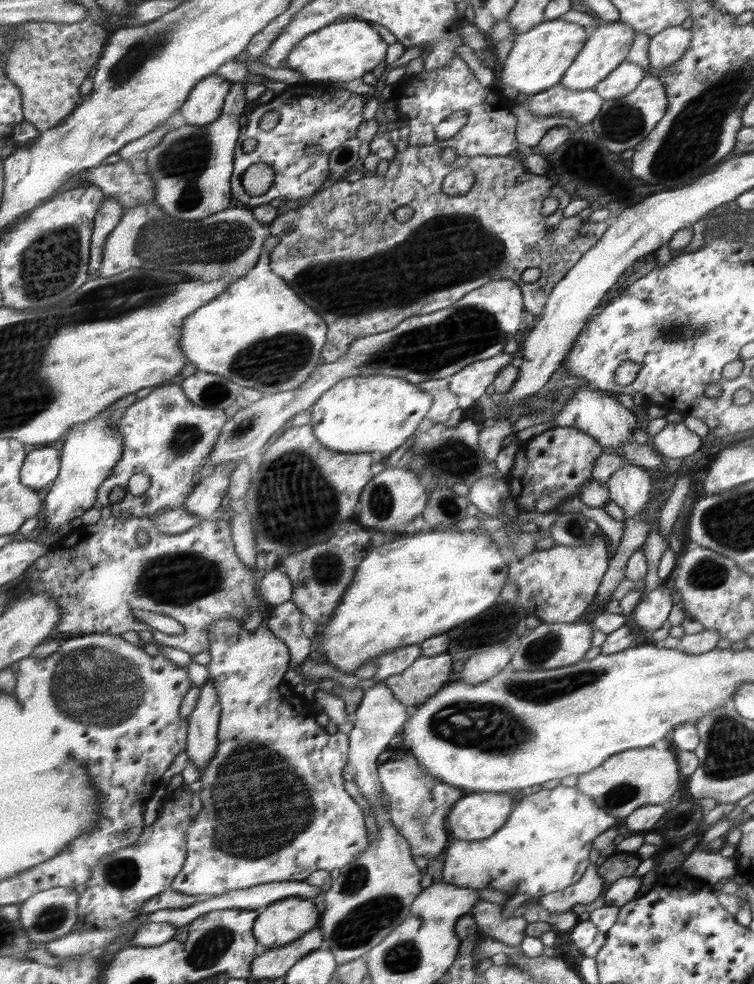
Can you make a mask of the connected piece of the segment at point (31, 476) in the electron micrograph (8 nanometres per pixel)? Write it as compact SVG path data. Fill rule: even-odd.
M54 446L30 451L23 466L22 482L36 490L54 485L63 466L63 451Z

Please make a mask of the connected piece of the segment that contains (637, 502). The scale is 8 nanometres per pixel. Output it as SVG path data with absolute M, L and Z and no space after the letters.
M626 464L607 482L610 501L622 508L625 520L641 514L650 500L650 476L638 465Z

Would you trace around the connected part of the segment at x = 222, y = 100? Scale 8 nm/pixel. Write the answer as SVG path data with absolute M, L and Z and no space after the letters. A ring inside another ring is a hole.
M213 74L196 86L186 105L180 110L190 125L206 126L215 123L227 105L227 98L235 88L235 82Z

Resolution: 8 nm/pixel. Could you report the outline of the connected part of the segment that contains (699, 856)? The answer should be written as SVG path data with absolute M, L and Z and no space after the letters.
M719 850L694 851L688 858L685 858L681 868L691 877L704 878L705 881L714 885L720 884L722 878L737 878L738 863L734 857L724 858Z

